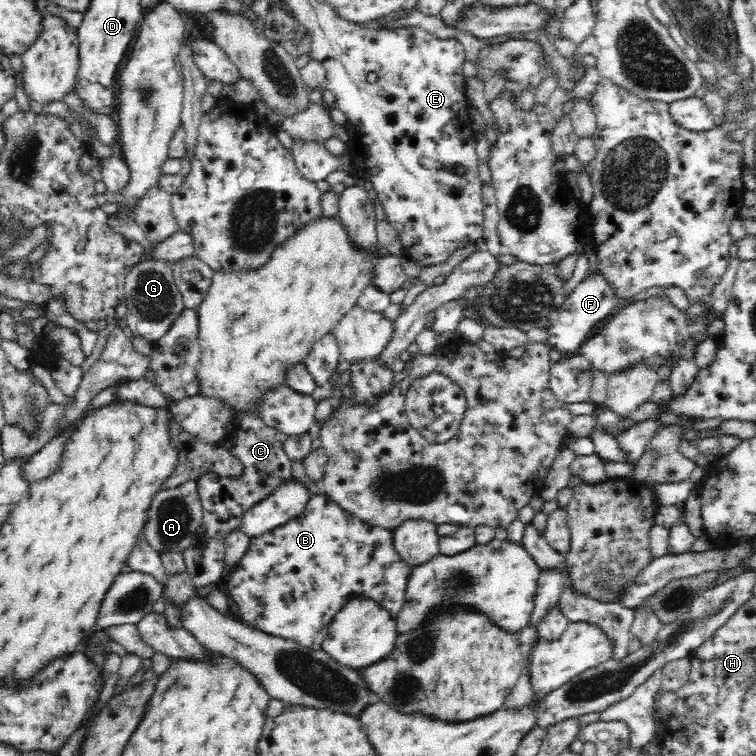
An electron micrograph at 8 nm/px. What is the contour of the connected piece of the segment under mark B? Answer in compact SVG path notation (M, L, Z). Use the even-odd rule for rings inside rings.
M322 493L312 494L308 502L306 502L304 510L302 510L294 520L290 520L290 522L271 530L265 535L252 537L249 551L244 554L242 562L226 577L229 596L234 600L236 606L238 606L240 620L242 622L245 622L256 630L271 634L272 636L279 636L298 642L302 647L320 650L322 641L328 636L329 626L333 616L336 616L338 611L340 611L350 599L358 597L372 599L395 617L396 614L400 612L400 608L402 608L404 592L406 592L406 584L410 572L412 572L412 567L406 561L402 560L402 557L396 552L392 531L360 520Z

